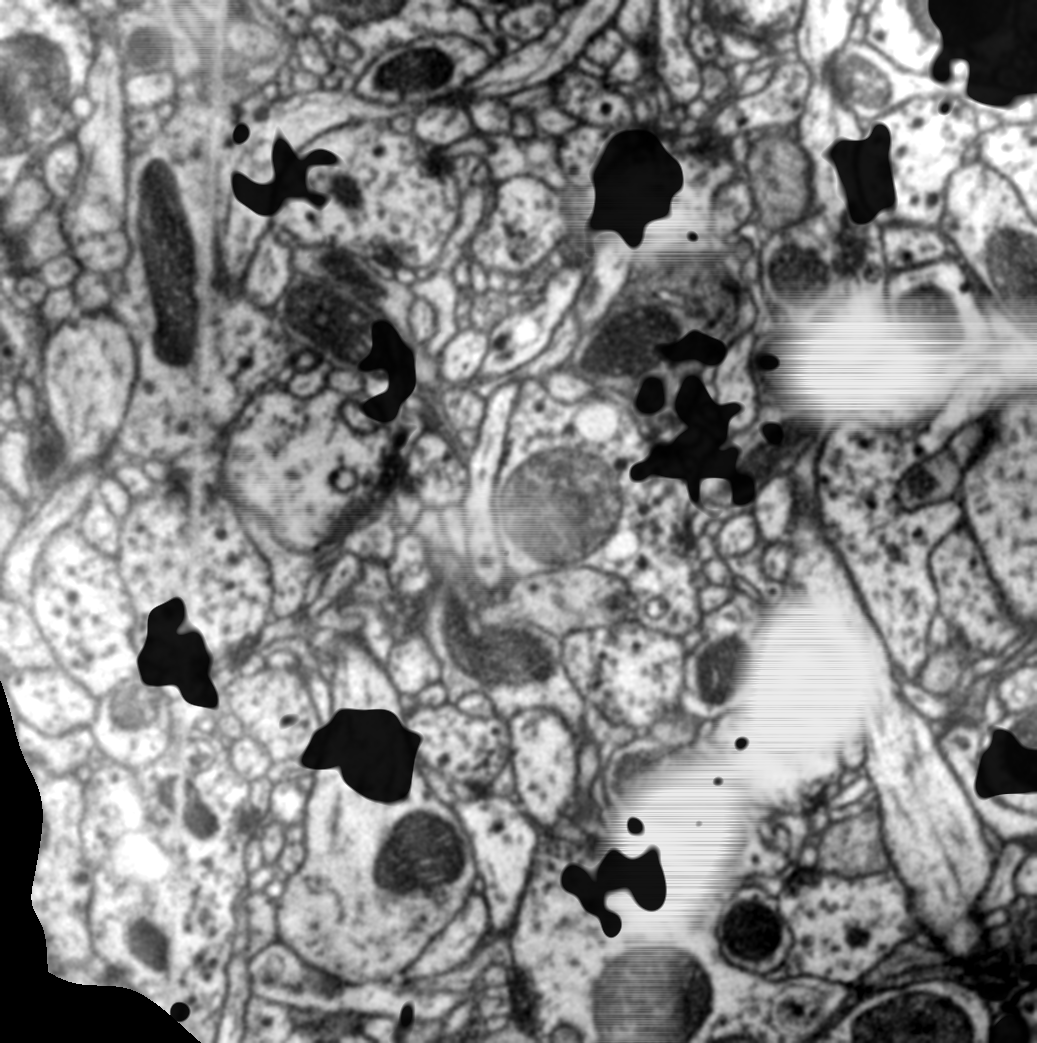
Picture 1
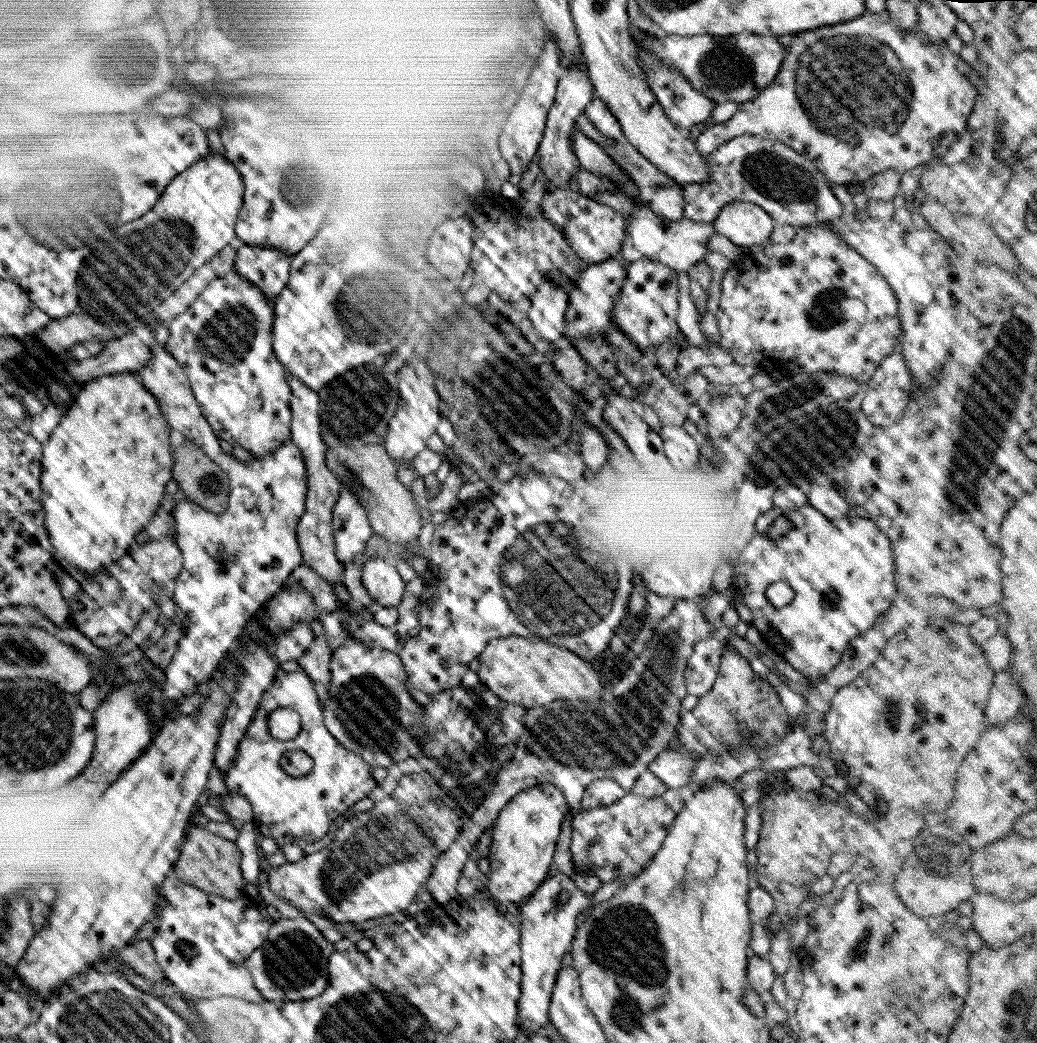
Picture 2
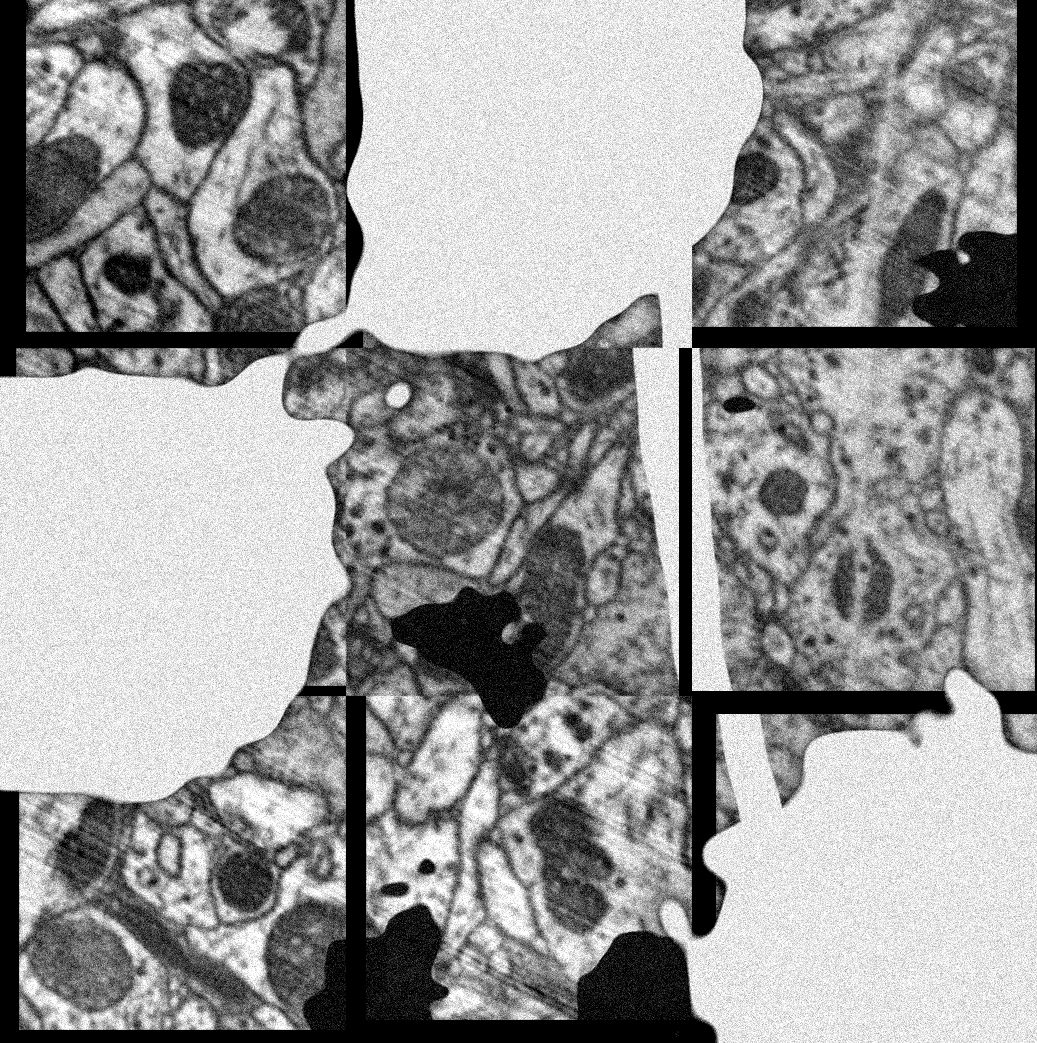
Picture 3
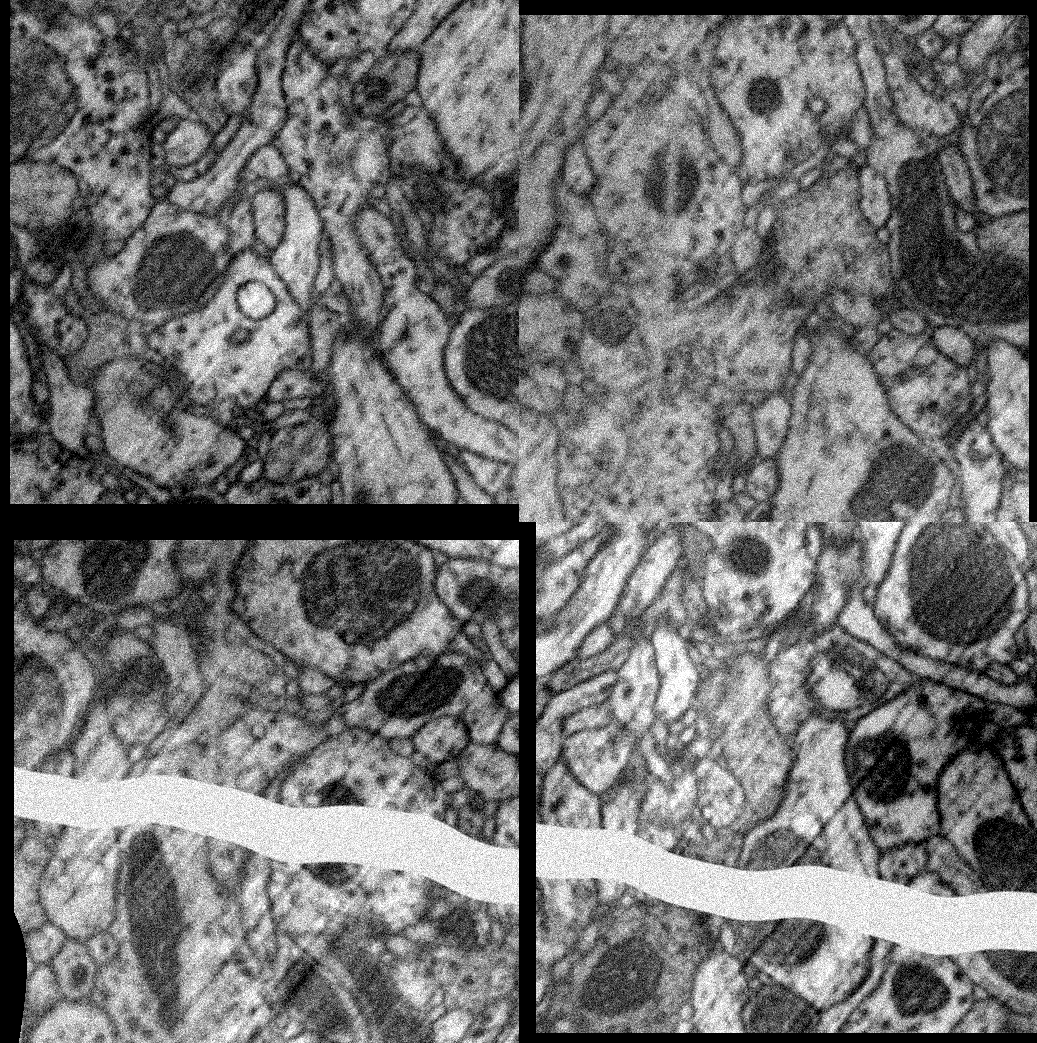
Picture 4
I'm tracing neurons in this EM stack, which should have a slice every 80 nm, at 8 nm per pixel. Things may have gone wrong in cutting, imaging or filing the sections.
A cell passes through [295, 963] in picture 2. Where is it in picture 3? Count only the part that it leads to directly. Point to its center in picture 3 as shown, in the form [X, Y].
[246, 882]

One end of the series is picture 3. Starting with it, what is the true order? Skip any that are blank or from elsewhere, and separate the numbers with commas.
3, 4, 2, 1

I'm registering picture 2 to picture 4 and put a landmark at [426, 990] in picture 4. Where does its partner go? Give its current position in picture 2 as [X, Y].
[711, 413]

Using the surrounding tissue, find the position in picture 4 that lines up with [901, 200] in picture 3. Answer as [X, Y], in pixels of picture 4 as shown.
[175, 855]

